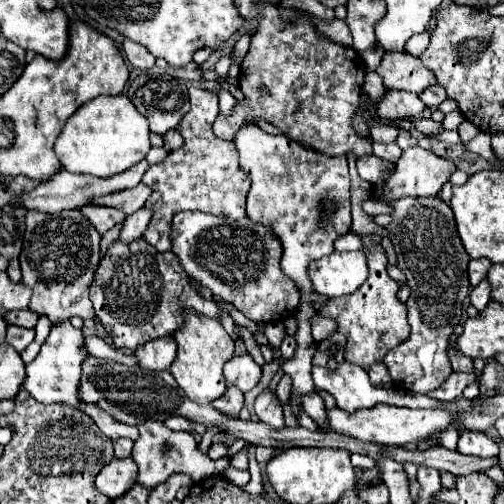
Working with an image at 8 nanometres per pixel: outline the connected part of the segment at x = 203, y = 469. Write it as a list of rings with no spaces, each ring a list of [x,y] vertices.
[[[146,420],[146,424],[138,426],[140,430],[140,438],[134,444],[132,450],[132,458],[138,466],[138,484],[142,484],[148,490],[154,490],[158,484],[166,482],[172,474],[190,474],[196,482],[204,480],[206,476],[218,476],[222,474],[230,460],[228,458],[220,458],[220,460],[210,460],[206,454],[202,454],[196,448],[196,440],[192,434],[186,432],[172,432],[164,422],[154,422],[154,420]]]

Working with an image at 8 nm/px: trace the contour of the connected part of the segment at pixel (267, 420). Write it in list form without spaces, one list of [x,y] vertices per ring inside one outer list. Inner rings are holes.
[[[266,388],[260,392],[256,398],[256,414],[264,424],[270,424],[272,428],[282,428],[284,426],[284,414],[282,414],[282,404],[276,398],[276,392]]]

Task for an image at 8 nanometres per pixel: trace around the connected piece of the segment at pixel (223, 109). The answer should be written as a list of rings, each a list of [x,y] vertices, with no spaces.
[[[220,88],[218,90],[218,102],[220,102],[220,116],[230,116],[234,110],[234,104],[236,104],[234,96],[228,90]]]

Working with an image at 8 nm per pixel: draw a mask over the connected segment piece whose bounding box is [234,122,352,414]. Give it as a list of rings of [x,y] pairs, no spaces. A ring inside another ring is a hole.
[[[242,124],[234,136],[234,146],[238,150],[240,156],[240,168],[250,176],[252,180],[252,188],[248,192],[248,208],[246,214],[250,216],[252,222],[260,222],[268,228],[272,228],[272,232],[280,238],[282,246],[284,246],[284,254],[282,254],[282,270],[286,276],[290,276],[302,292],[302,302],[300,308],[296,312],[296,318],[300,322],[300,328],[296,332],[296,342],[298,348],[294,352],[294,356],[286,362],[282,362],[282,370],[286,374],[292,376],[292,390],[294,394],[290,396],[290,402],[294,406],[294,414],[300,412],[300,404],[302,404],[302,396],[306,392],[310,392],[314,388],[312,382],[312,354],[316,352],[316,342],[310,334],[310,318],[314,316],[314,308],[310,306],[308,298],[312,294],[312,282],[308,276],[308,266],[314,260],[320,260],[322,256],[328,256],[334,252],[334,240],[348,234],[350,232],[350,176],[348,176],[348,162],[346,156],[326,156],[308,148],[302,148],[300,144],[288,140],[286,136],[274,136],[264,132],[260,126],[256,124]]]

